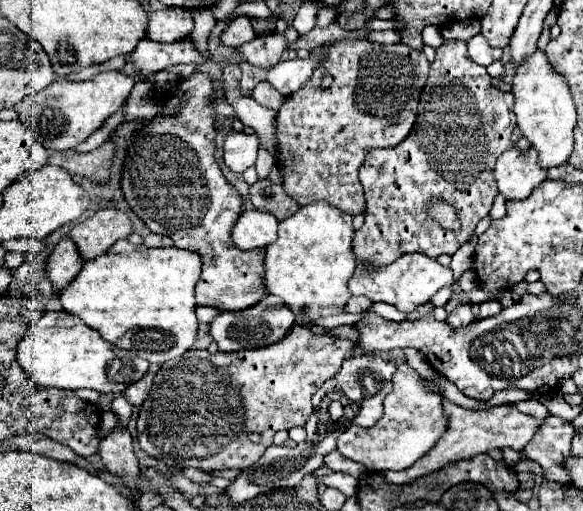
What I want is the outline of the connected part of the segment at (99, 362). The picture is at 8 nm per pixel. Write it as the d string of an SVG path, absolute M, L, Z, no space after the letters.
M47 311L17 343L17 363L41 387L57 389L93 389L99 393L119 393L139 381L149 363L133 351L121 351L107 343L99 331L87 327L77 315L67 311Z

